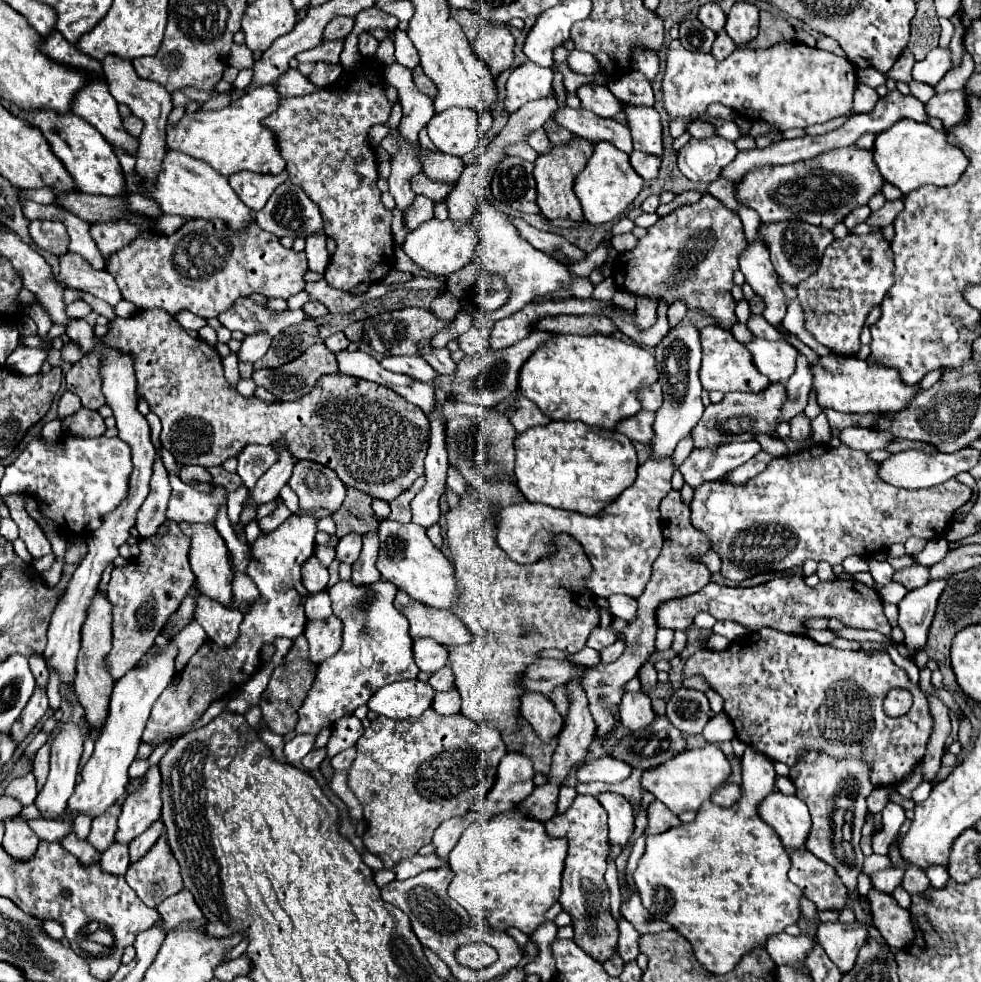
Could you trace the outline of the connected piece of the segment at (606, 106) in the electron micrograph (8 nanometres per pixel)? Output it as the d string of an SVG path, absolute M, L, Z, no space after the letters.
M602 84L580 86L578 98L582 100L582 108L598 114L600 118L614 118L618 112L622 112L622 106L616 100L616 96L608 90L608 86L602 86Z

